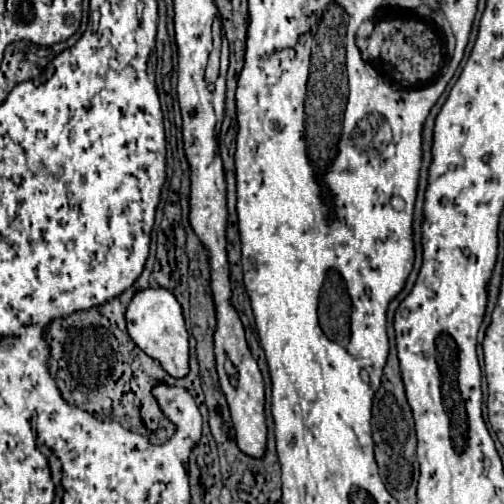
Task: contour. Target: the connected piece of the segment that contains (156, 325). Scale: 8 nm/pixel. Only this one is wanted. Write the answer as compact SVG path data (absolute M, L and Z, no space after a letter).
M149 288L137 292L127 308L127 330L133 342L151 358L155 358L163 370L173 378L185 378L189 374L189 332L185 328L183 312L175 296L165 288Z

